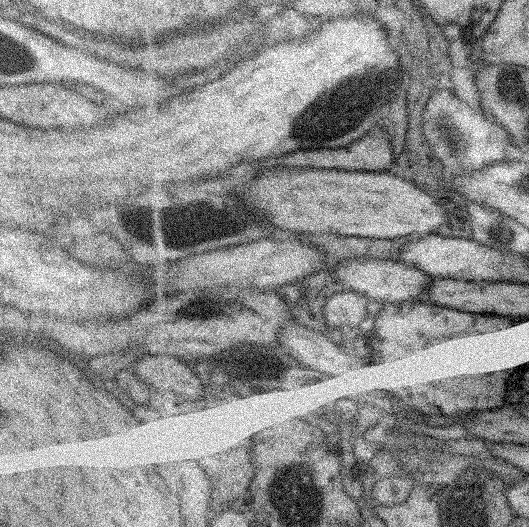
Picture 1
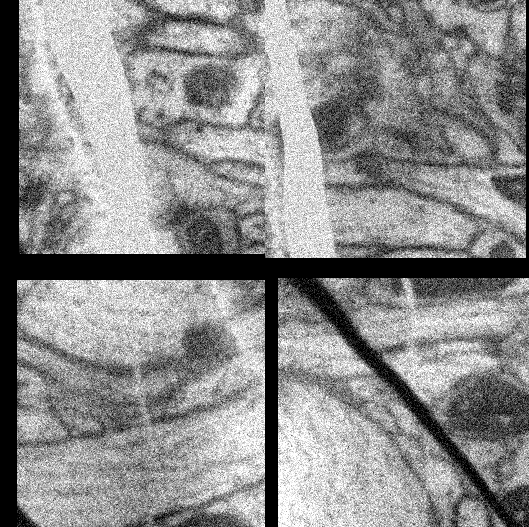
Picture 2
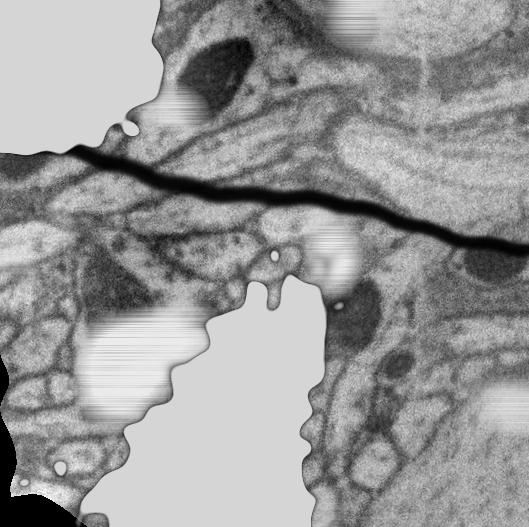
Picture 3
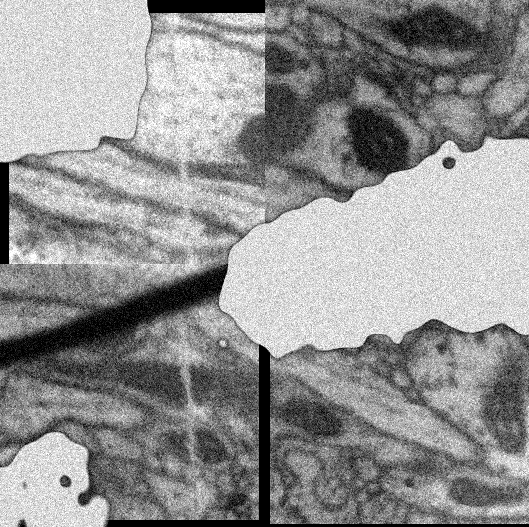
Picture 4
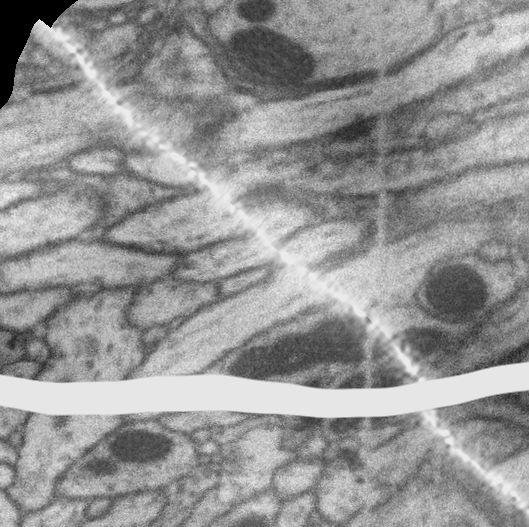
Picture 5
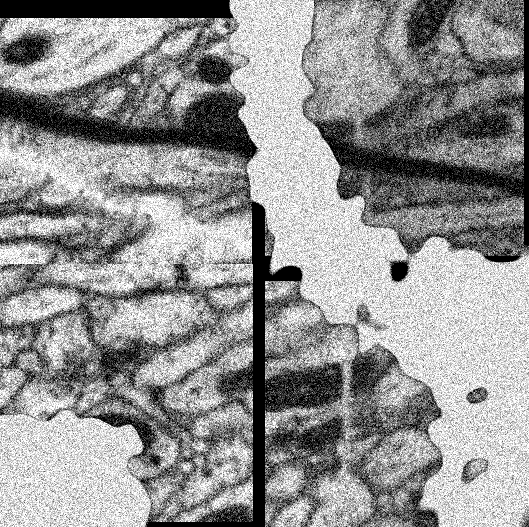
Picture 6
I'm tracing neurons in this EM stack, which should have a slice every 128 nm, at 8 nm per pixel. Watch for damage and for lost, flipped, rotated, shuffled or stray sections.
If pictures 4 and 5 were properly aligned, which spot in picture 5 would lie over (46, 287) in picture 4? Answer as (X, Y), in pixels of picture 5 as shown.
(528, 186)

